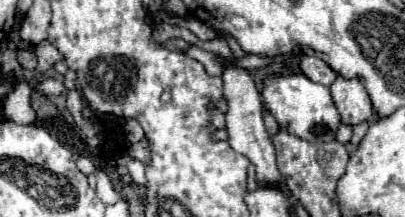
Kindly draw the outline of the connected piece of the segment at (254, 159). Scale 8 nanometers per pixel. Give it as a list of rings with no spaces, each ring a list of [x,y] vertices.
[[[230,66],[224,74],[224,96],[228,100],[228,112],[226,112],[226,130],[228,130],[228,144],[244,154],[254,166],[256,166],[256,178],[260,184],[284,184],[282,176],[276,168],[276,158],[274,158],[274,146],[270,142],[270,136],[264,128],[262,122],[262,98],[260,92],[256,90],[252,78],[248,76],[246,70],[240,70],[236,66]]]

